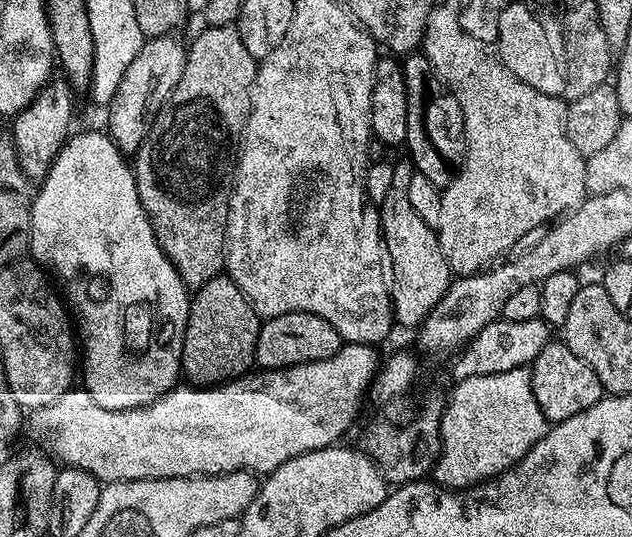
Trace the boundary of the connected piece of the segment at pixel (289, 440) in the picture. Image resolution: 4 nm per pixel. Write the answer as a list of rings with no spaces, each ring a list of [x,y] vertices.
[[[352,343],[342,344],[339,352],[331,355],[322,361],[312,361],[302,365],[292,365],[286,369],[267,369],[264,371],[253,371],[248,375],[233,378],[232,381],[225,382],[224,385],[211,385],[208,387],[174,387],[165,393],[160,400],[151,405],[145,405],[142,409],[128,409],[127,411],[107,411],[91,399],[88,389],[84,387],[74,387],[68,389],[55,403],[51,403],[42,409],[32,410],[27,417],[27,430],[35,440],[43,443],[49,441],[48,452],[62,466],[71,469],[82,469],[85,473],[90,473],[97,481],[108,483],[110,481],[138,481],[139,479],[163,479],[164,477],[218,477],[221,473],[233,473],[237,469],[243,469],[247,473],[254,475],[268,475],[276,471],[287,459],[295,455],[303,455],[307,451],[319,451],[328,445],[338,444],[341,437],[357,421],[357,416],[361,413],[361,404],[370,392],[371,386],[379,372],[378,350],[372,345],[355,345]]]

